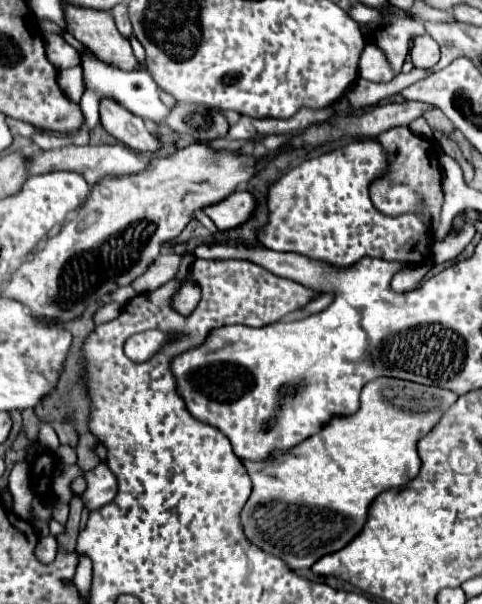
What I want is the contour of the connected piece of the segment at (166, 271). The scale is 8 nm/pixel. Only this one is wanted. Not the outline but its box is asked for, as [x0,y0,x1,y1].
[131,254,181,294]

